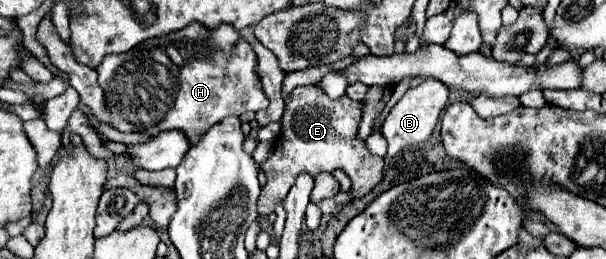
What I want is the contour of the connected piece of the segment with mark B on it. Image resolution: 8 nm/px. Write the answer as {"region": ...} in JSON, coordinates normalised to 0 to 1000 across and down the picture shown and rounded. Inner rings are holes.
{"region":[[[701,301],[688,340],[675,340],[665,363],[665,378],[645,417],[645,432],[639,440],[632,494],[629,494],[629,510],[642,556],[639,602],[652,602],[658,579],[665,579],[672,564],[701,548],[715,517],[715,502],[724,471],[724,440],[738,409],[738,386],[741,386],[741,340],[718,301]]]}

